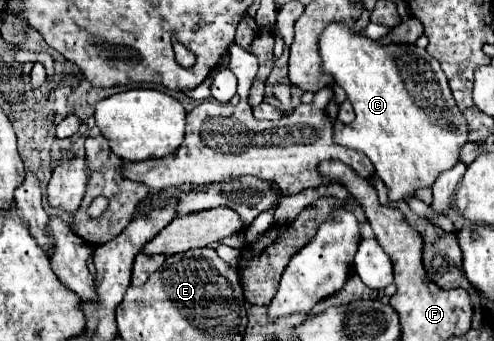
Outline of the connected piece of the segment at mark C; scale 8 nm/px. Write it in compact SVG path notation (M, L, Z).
M331 21L319 35L319 53L323 61L321 71L331 75L347 93L357 115L351 125L335 123L335 141L343 147L363 151L371 159L375 173L389 189L389 199L405 199L419 187L431 187L435 175L443 169L451 169L451 165L459 161L459 149L467 143L467 121L453 101L439 61L435 61L425 49L407 43L383 45L369 39L365 31L357 33L343 21Z

